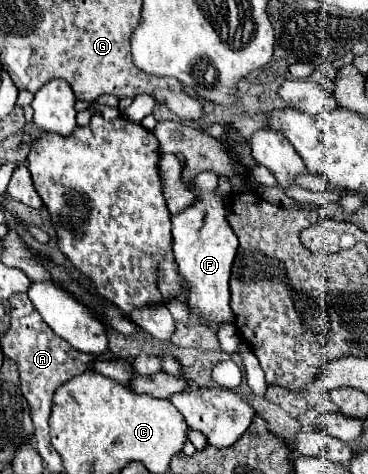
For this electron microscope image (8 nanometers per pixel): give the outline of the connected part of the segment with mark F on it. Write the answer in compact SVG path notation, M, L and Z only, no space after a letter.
M200 172L196 176L196 186L198 186L196 202L184 212L172 216L172 236L174 236L172 252L182 282L182 292L176 296L176 300L188 304L194 316L200 316L212 326L220 326L226 322L234 322L234 312L230 308L228 280L238 248L238 238L226 224L228 200L216 192L218 176L214 172Z

